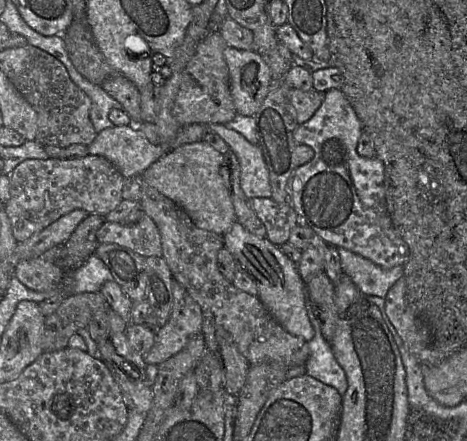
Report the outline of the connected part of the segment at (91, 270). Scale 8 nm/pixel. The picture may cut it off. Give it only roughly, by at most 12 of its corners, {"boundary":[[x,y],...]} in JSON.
{"boundary":[[92,255],[65,274],[60,289],[68,295],[99,292],[113,276]]}

